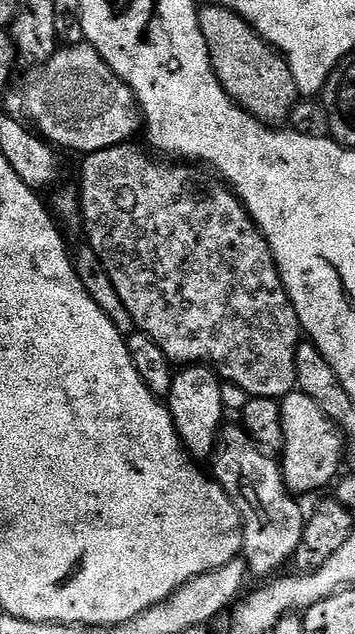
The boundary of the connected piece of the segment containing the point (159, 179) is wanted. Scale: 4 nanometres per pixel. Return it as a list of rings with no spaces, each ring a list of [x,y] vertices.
[[[128,142],[105,150],[86,153],[82,157],[83,169],[79,172],[77,191],[81,209],[81,225],[83,224],[84,230],[87,231],[86,243],[97,254],[97,258],[101,258],[101,266],[105,266],[113,287],[121,297],[121,302],[125,302],[125,310],[133,314],[136,329],[145,333],[149,338],[153,338],[157,346],[161,346],[161,354],[169,358],[172,366],[210,366],[220,381],[233,386],[241,386],[241,390],[245,390],[248,397],[260,396],[282,400],[284,396],[296,391],[295,355],[297,346],[301,343],[301,329],[289,294],[281,282],[281,274],[275,265],[269,242],[265,242],[255,220],[244,210],[243,203],[236,198],[234,192],[226,184],[215,178],[203,180],[198,167],[156,158],[150,151],[142,152],[133,145],[134,143]]]

